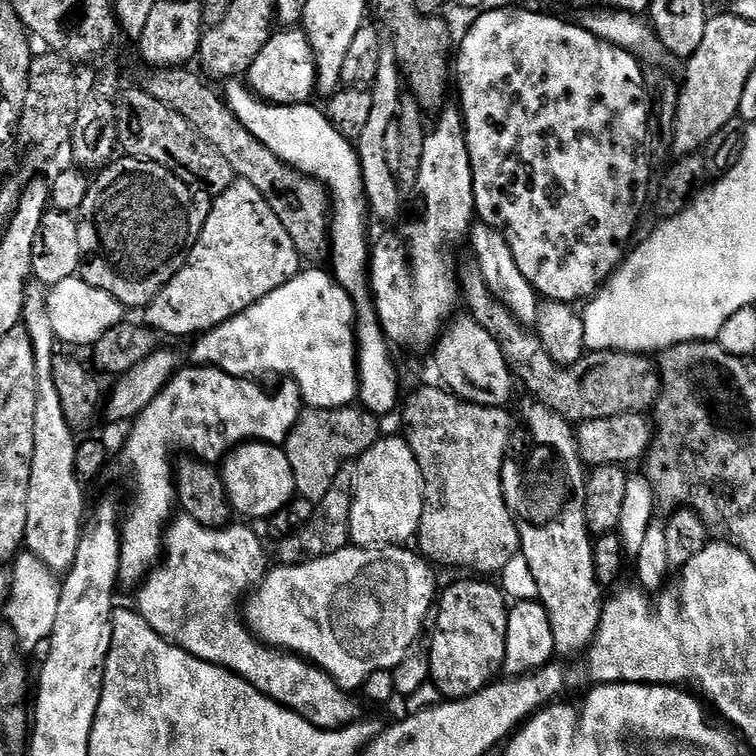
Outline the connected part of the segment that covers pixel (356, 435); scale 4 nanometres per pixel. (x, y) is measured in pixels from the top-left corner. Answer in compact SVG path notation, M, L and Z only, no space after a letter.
M349 406L346 408L314 408L309 407L301 411L300 420L293 426L292 433L288 435L286 441L286 451L288 461L294 470L296 478L296 491L301 497L315 502L320 502L324 495L336 484L336 479L340 476L340 471L344 468L347 460L355 461L364 455L370 446L374 446L376 441L381 439L381 421L373 413L363 406Z

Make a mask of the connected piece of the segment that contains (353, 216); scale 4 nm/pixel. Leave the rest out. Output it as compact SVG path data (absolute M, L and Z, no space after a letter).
M232 78L222 88L222 95L228 102L228 109L250 130L259 141L267 148L274 150L287 164L292 164L300 172L308 176L315 176L321 184L327 186L330 191L330 261L332 260L331 275L336 277L341 285L353 298L369 295L370 292L370 247L368 248L368 220L370 212L365 197L363 184L363 170L360 169L357 145L349 137L345 136L335 127L323 111L312 108L307 104L275 104L269 102L252 90L243 79Z

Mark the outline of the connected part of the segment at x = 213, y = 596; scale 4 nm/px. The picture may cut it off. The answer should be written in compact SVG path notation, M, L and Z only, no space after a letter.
M177 515L166 529L160 563L148 573L139 589L140 615L159 636L186 649L192 656L228 668L235 675L246 678L258 690L307 716L320 728L339 730L357 723L361 719L360 704L352 697L355 695L349 689L342 687L329 672L303 655L269 646L257 638L246 623L242 615L242 601L268 575L270 563L268 564L268 552L264 549L259 534L244 524L235 524L211 528L200 520L195 520L193 516Z

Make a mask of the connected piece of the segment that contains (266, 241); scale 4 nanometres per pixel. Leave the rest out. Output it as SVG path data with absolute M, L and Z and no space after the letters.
M237 179L215 199L200 240L188 255L188 264L182 266L182 270L178 270L174 278L170 278L167 288L161 288L153 295L156 297L149 302L148 309L142 316L143 323L165 337L199 337L222 322L242 314L247 308L266 298L266 294L278 290L278 286L290 282L302 271L302 257L294 238L288 233L287 223L274 207L273 201L260 192L258 186L254 186L249 180Z

